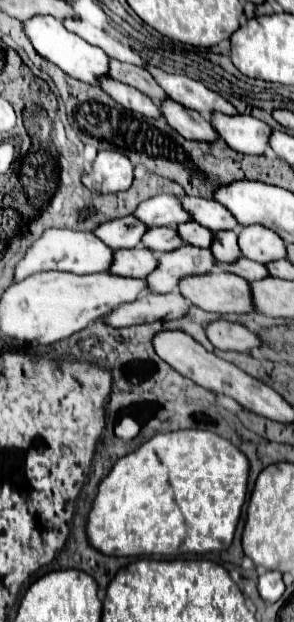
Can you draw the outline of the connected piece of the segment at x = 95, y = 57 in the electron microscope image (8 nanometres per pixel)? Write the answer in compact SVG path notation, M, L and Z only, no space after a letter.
M37 16L37 18L31 18L27 22L23 22L23 28L25 28L25 34L29 36L31 44L35 46L35 50L51 60L53 64L57 64L63 72L67 72L69 76L85 82L85 84L97 84L99 86L99 78L109 78L109 58L107 54L97 48L97 46L91 46L89 42L85 42L81 36L69 32L63 22L55 20L53 16Z

